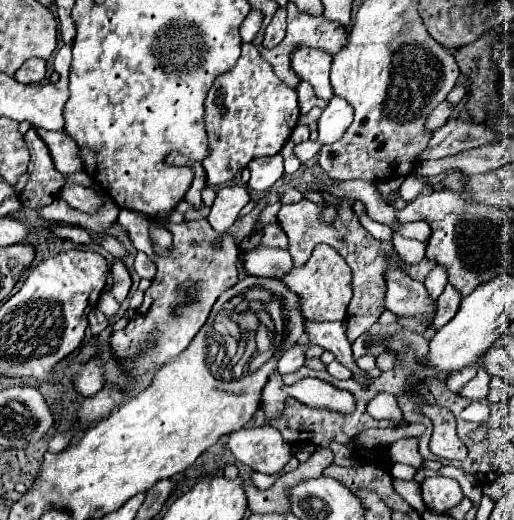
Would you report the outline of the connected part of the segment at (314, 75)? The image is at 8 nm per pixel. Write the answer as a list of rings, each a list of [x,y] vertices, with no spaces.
[[[299,47],[291,55],[291,67],[295,73],[303,79],[309,81],[315,89],[315,95],[321,99],[331,99],[333,87],[329,83],[329,71],[331,71],[333,57],[329,53],[323,53],[321,49],[311,49],[311,47]]]

